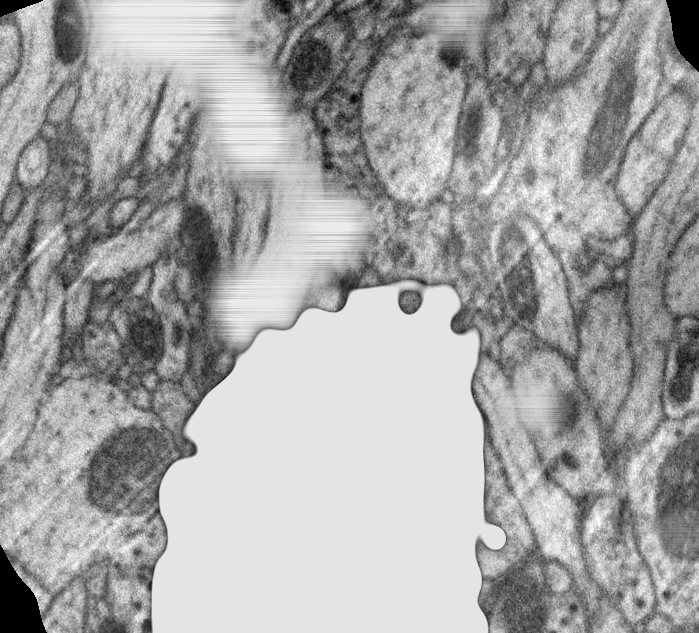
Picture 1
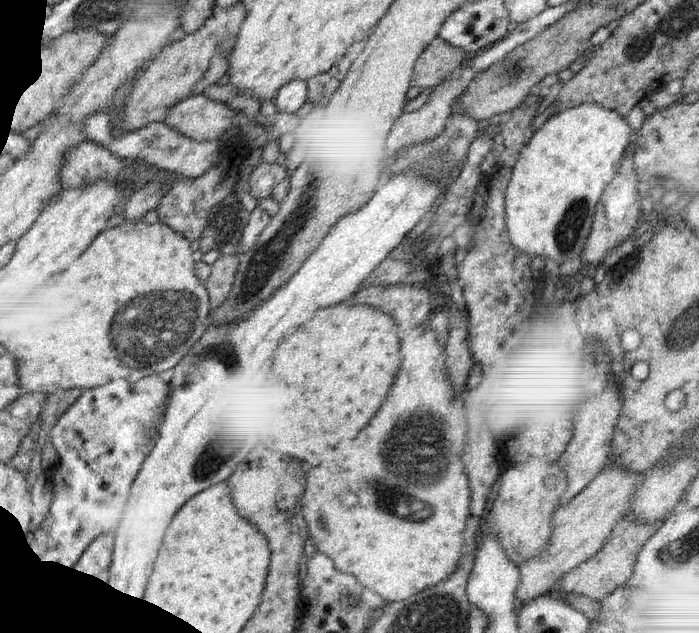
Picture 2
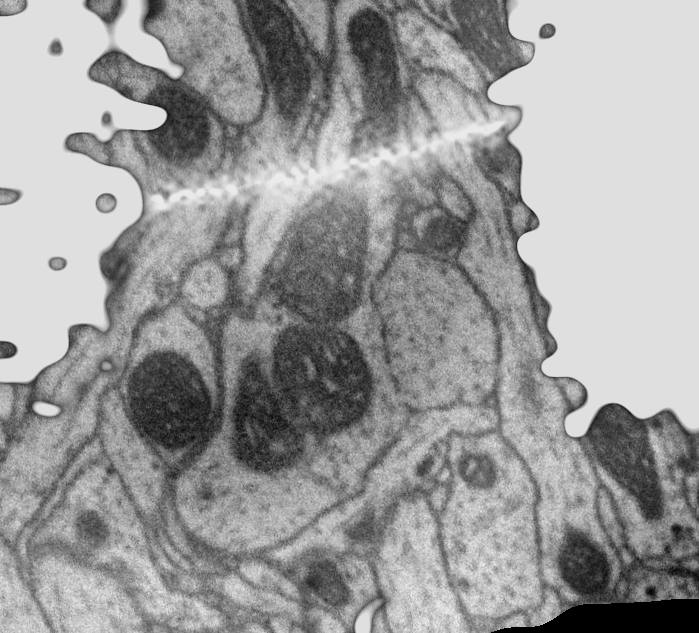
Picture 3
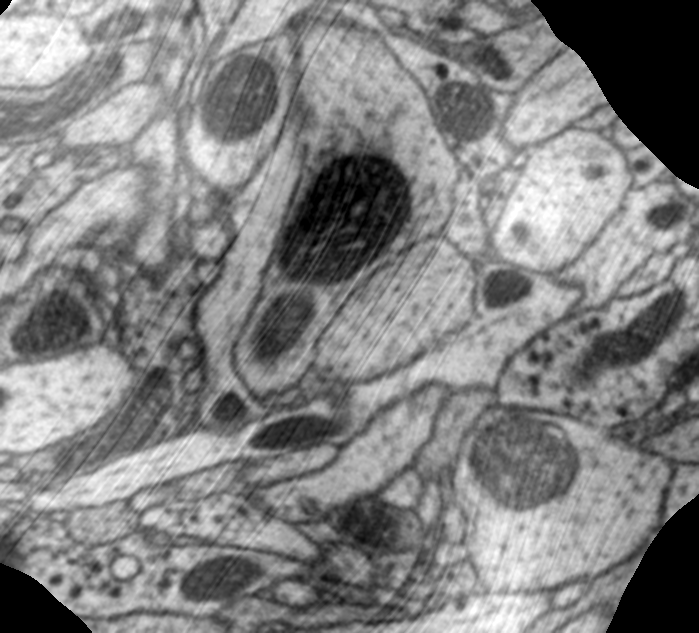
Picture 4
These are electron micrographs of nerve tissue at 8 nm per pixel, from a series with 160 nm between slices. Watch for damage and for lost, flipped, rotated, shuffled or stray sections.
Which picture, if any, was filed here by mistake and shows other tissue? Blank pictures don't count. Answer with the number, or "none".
none

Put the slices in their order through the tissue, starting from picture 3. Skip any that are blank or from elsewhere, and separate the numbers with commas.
3, 4, 1, 2

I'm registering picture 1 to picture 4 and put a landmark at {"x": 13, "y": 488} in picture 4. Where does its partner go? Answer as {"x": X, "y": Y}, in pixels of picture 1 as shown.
{"x": 332, "y": 26}

